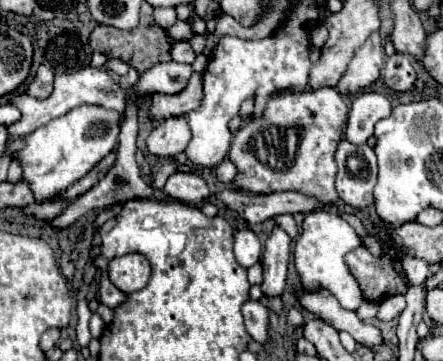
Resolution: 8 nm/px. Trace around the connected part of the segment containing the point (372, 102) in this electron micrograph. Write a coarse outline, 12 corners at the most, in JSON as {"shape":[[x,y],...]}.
{"shape":[[362,92],[348,112],[346,140],[364,144],[392,112],[378,92]]}

